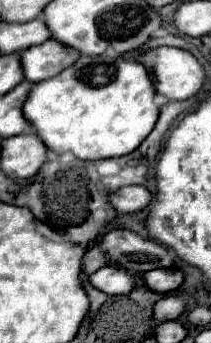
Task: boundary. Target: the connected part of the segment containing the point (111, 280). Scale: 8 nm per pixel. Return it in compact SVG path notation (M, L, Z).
M113 265L101 267L97 273L89 275L89 281L93 283L93 287L101 289L107 295L127 295L135 289L135 285L139 285L139 279L135 275Z

